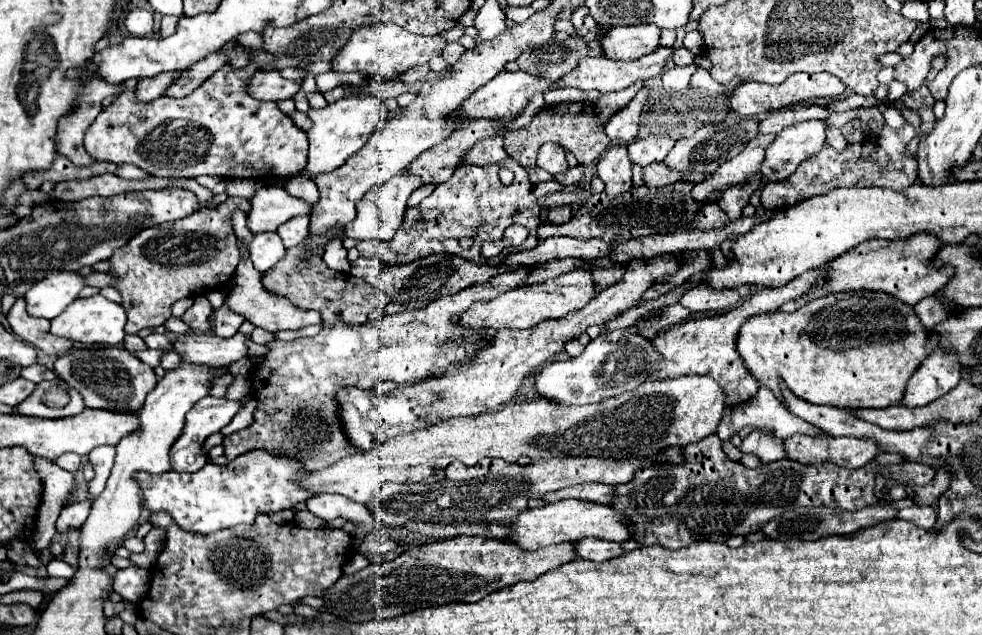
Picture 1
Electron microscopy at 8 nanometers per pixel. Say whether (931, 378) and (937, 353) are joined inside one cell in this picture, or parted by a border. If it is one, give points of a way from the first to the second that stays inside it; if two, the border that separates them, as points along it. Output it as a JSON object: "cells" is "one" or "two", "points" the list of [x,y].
{"cells":"one","points":[[927,378],[929,372]]}

